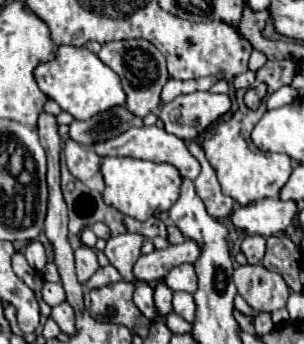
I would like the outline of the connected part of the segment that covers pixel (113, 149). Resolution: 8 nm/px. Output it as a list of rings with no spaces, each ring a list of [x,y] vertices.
[[[132,126],[120,136],[114,136],[112,140],[92,144],[90,150],[94,150],[98,156],[128,156],[128,158],[140,158],[140,160],[152,160],[152,162],[168,162],[180,170],[182,178],[190,178],[190,180],[196,180],[196,176],[200,174],[200,164],[188,152],[184,140],[168,134],[164,128],[158,128],[158,126],[140,126],[140,128]]]

